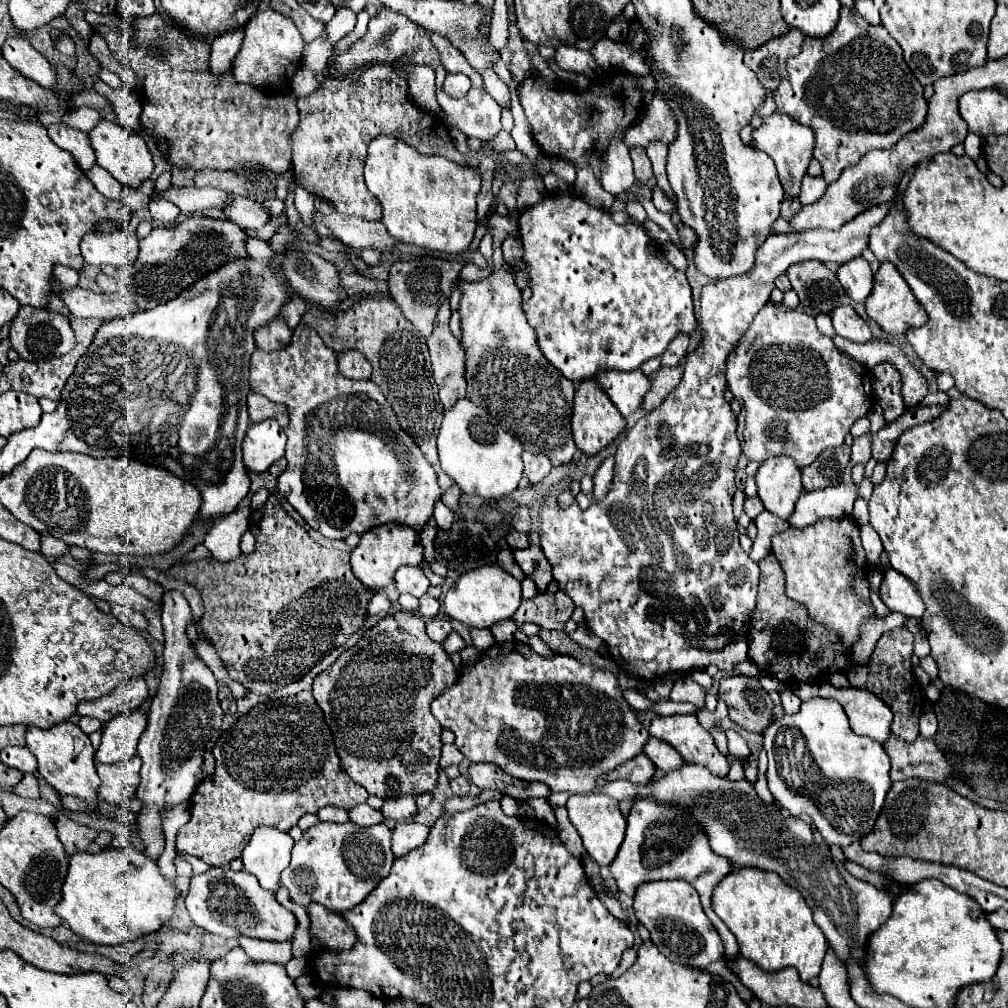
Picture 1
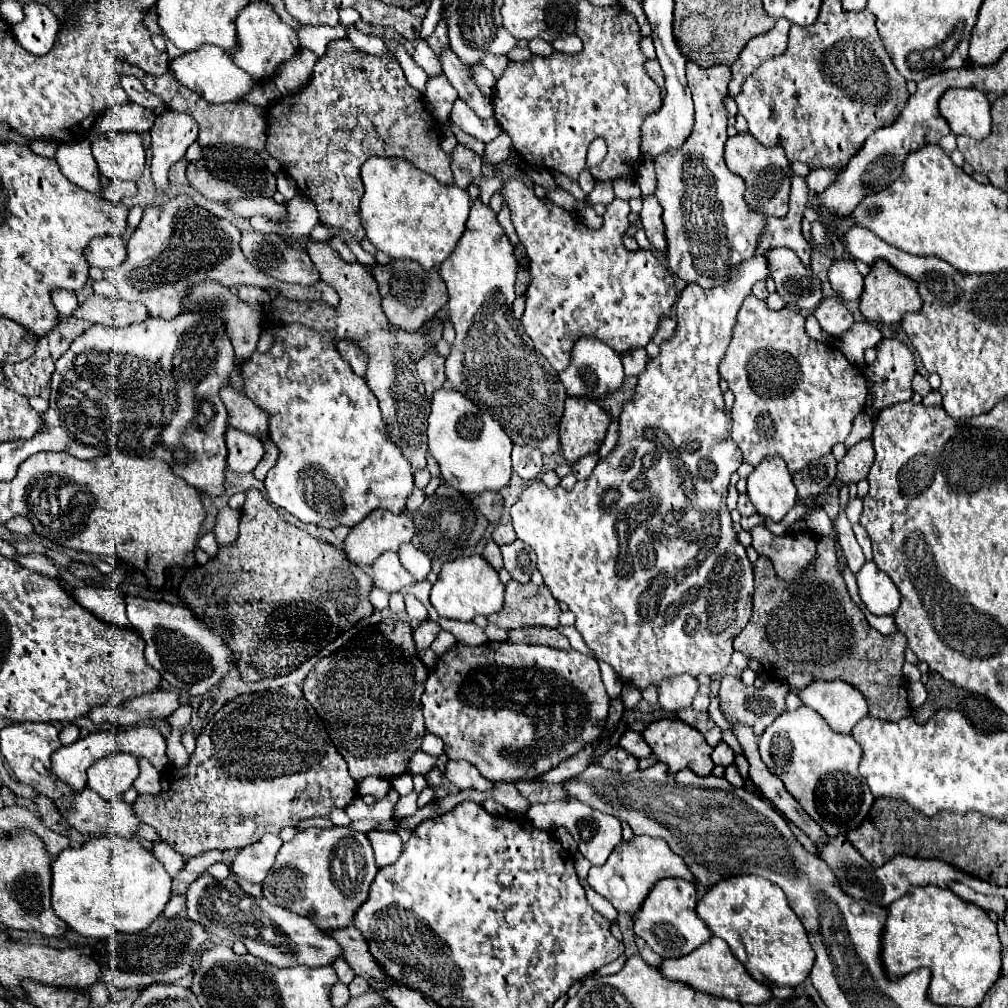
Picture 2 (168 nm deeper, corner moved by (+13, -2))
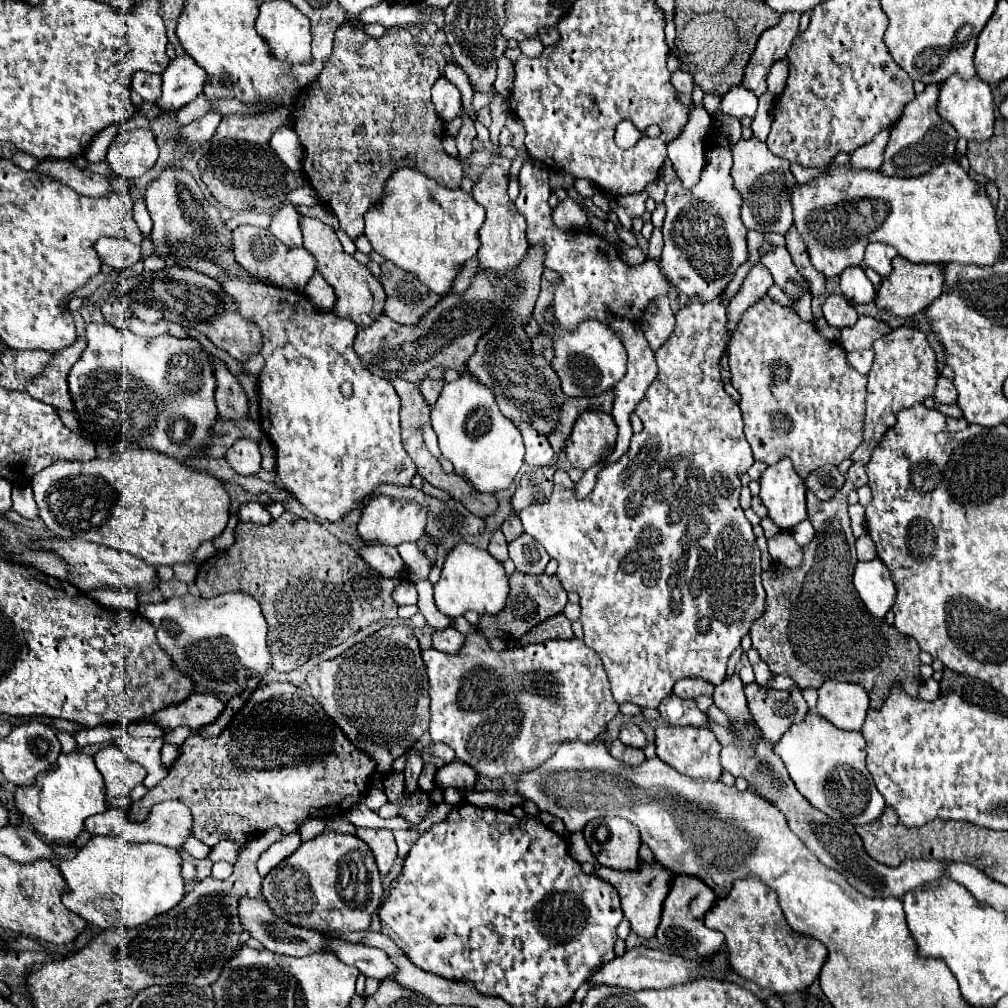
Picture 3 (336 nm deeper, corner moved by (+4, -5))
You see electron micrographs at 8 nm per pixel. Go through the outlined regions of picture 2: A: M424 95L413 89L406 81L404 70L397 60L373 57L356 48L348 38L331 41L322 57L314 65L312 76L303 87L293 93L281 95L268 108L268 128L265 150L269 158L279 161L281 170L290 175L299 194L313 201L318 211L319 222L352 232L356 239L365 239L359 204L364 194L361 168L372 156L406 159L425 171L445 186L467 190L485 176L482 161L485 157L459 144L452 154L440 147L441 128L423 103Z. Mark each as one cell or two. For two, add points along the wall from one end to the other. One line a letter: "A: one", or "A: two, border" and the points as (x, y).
A: two, border (452, 154), (450, 167), (454, 186)

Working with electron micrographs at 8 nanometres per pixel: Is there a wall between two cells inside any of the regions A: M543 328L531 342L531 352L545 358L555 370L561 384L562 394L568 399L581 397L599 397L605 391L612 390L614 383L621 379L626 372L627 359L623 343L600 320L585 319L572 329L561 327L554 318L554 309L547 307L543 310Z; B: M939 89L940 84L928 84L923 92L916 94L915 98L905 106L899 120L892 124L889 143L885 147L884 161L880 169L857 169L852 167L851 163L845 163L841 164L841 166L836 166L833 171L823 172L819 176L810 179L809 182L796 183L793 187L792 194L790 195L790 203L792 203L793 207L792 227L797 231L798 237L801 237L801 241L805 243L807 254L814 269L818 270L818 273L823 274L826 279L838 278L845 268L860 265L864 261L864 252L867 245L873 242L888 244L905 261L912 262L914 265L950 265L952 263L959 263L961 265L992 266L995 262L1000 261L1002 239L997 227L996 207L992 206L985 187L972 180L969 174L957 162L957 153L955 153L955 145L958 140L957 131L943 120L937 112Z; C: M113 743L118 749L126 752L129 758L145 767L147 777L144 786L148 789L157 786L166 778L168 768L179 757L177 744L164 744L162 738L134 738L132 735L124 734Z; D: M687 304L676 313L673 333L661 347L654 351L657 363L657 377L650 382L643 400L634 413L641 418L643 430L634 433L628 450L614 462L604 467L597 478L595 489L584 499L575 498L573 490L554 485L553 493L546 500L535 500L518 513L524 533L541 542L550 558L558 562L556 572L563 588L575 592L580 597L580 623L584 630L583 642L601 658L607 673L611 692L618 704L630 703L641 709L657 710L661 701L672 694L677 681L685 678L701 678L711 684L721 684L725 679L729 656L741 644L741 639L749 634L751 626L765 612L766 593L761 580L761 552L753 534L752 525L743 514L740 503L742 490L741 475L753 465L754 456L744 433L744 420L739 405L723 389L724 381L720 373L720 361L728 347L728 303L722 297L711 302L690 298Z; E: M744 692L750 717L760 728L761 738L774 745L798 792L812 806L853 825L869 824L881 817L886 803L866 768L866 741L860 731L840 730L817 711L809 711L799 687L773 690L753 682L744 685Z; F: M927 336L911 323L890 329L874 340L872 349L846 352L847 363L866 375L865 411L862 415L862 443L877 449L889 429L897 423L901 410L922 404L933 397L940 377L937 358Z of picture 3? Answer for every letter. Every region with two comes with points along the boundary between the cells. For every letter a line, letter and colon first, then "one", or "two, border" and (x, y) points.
A: two, border (540, 331), (552, 343), (554, 355), (551, 363)
B: two, border (955, 159), (946, 158), (928, 171), (916, 176), (901, 177), (889, 175), (879, 169)
C: two, border (164, 744), (161, 747), (160, 753), (162, 763), (167, 769)
D: one
E: two, border (808, 710), (803, 721), (795, 723), (773, 744)
F: two, border (872, 349), (873, 357), (866, 374)

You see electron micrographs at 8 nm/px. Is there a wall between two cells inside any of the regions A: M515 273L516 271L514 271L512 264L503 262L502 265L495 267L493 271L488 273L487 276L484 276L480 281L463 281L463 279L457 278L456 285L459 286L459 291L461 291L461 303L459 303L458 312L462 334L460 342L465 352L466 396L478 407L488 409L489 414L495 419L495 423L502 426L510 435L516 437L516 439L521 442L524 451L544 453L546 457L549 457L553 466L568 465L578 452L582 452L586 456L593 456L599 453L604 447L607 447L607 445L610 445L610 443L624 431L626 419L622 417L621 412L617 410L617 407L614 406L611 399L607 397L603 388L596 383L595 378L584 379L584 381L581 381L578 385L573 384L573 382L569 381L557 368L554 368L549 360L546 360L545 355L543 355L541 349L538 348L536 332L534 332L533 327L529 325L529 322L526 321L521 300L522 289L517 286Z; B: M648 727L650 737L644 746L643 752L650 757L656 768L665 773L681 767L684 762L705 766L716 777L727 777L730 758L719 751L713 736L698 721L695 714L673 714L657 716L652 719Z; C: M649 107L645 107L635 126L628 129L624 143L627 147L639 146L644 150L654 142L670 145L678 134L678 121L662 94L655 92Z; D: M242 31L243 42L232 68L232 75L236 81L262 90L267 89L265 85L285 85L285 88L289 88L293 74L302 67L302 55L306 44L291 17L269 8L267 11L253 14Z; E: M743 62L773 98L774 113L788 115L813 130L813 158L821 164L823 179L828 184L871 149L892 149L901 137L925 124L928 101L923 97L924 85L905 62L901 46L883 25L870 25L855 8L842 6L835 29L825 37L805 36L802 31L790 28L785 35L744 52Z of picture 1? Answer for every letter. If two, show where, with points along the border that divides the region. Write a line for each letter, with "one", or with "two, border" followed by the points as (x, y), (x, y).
A: two, border (577, 385), (573, 395), (570, 428), (574, 444), (579, 451)
B: two, border (650, 736), (656, 736), (672, 746), (683, 762)
C: one
D: one
E: two, border (805, 36), (801, 43), (801, 50), (786, 60), (785, 75), (770, 94)

